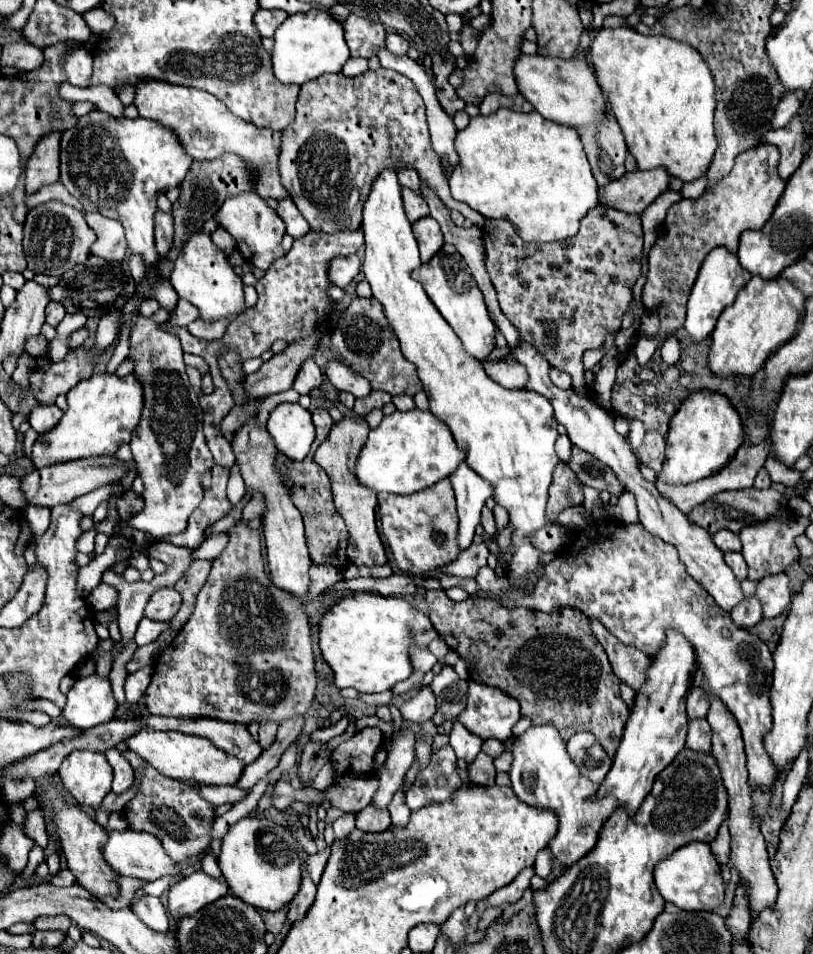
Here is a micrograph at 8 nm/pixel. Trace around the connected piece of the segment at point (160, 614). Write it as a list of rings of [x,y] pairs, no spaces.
[[[164,587],[150,597],[144,609],[144,617],[152,621],[170,621],[180,609],[180,605],[182,605],[180,593],[176,593],[172,587]]]

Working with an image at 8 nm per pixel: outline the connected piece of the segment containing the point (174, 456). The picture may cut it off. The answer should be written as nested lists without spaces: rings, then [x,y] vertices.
[[[148,317],[138,319],[130,335],[128,357],[134,359],[134,373],[144,387],[144,413],[132,433],[130,449],[144,483],[144,509],[128,525],[152,535],[156,541],[184,531],[188,517],[204,495],[200,479],[212,469],[212,453],[202,433],[202,411],[188,383],[182,355],[178,337],[156,329],[156,323]]]

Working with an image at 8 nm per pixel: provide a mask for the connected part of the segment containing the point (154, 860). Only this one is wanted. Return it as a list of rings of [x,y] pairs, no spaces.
[[[114,831],[108,835],[108,843],[104,847],[106,861],[124,877],[136,877],[142,881],[156,881],[160,877],[176,877],[178,875],[178,863],[168,857],[162,843],[148,833],[138,831]]]

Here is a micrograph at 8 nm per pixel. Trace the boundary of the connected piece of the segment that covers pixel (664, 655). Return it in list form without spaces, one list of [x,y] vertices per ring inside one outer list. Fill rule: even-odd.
[[[668,631],[664,647],[652,657],[652,667],[648,667],[648,683],[636,693],[634,705],[630,709],[628,725],[620,747],[616,751],[612,769],[604,777],[598,793],[614,795],[620,805],[628,807],[628,813],[634,815],[650,793],[656,775],[668,767],[680,749],[686,745],[688,715],[686,715],[686,695],[692,685],[692,673],[696,669],[694,647],[678,631]]]

